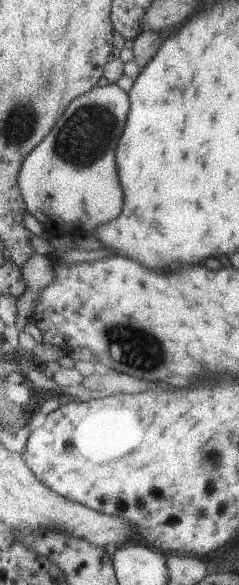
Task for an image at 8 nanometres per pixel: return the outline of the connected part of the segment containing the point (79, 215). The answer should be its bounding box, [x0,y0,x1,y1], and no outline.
[17,83,129,233]

